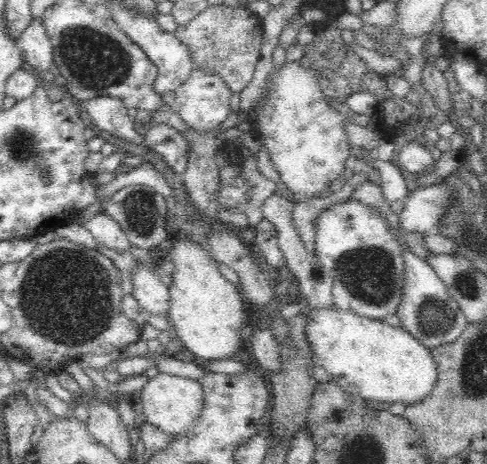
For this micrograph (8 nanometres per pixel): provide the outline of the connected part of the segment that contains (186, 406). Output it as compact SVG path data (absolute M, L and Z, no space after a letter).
M160 373L150 378L134 397L142 403L146 423L158 427L166 434L178 436L184 434L200 418L204 389L201 383L194 379Z

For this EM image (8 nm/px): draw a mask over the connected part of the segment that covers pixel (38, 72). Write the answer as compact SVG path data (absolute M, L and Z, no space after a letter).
M42 17L33 19L17 42L23 52L25 67L37 77L36 80L43 78L53 64L54 52Z

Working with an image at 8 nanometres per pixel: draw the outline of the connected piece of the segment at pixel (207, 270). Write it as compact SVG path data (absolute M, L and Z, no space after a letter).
M181 239L174 245L167 245L164 249L167 252L168 259L174 264L174 271L171 273L172 282L169 284L169 306L168 317L172 320L171 332L180 338L180 342L195 354L197 360L224 360L230 359L233 354L238 354L238 349L245 346L242 338L246 338L248 327L248 304L245 297L230 281L228 281L222 272L218 269L218 263L214 260L211 253L202 243L195 243L190 239Z

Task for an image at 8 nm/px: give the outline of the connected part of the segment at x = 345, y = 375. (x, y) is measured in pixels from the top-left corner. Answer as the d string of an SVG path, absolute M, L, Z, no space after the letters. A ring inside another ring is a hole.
M332 308L303 310L308 315L306 337L316 365L326 369L347 393L374 402L416 404L426 398L438 380L434 357L417 338L402 327L369 319L350 311Z

